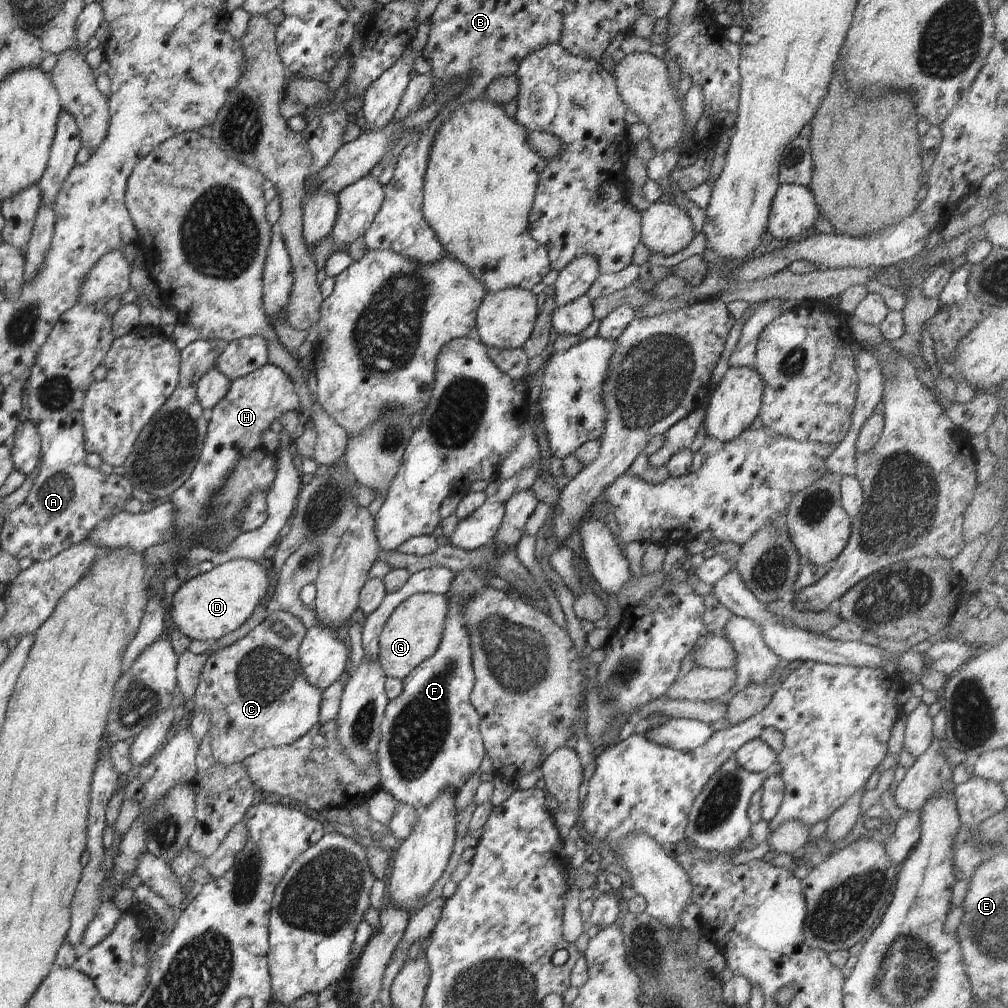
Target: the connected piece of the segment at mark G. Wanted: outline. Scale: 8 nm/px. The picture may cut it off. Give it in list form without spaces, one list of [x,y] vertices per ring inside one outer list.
[[[416,593],[408,597],[386,621],[379,636],[379,657],[386,677],[404,680],[438,648],[448,610],[448,600],[438,593]]]

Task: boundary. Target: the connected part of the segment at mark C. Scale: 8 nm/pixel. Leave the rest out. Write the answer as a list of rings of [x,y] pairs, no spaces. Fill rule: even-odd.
[[[284,610],[273,611],[246,636],[210,655],[202,669],[201,679],[193,698],[193,711],[209,716],[207,734],[217,763],[226,766],[238,764],[262,749],[291,745],[308,734],[308,731],[319,722],[323,691],[307,681],[297,660],[299,646],[306,633],[305,624],[292,616],[292,613]],[[275,622],[281,622],[288,629],[291,634],[290,640],[272,631]]]

